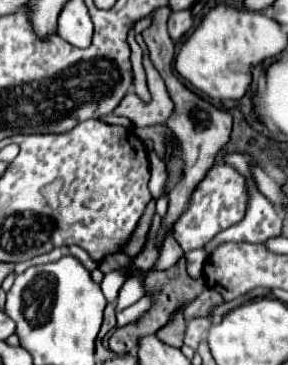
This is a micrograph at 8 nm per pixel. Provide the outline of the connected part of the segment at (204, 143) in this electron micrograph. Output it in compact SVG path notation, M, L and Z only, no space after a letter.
M165 36L165 38L157 38L149 44L149 54L151 54L151 62L157 68L157 72L161 74L161 78L165 80L169 98L173 100L173 112L167 118L167 126L173 130L173 134L181 140L183 146L183 178L177 182L177 186L171 190L169 194L169 214L167 214L167 222L169 226L173 226L173 222L177 220L177 216L187 208L189 204L189 196L195 188L195 184L199 184L199 180L203 180L205 170L209 170L213 166L213 160L217 156L217 152L229 142L229 134L231 134L231 124L233 118L229 112L215 108L213 104L209 104L207 100L199 98L193 90L189 90L185 84L181 84L181 80L177 78L175 70L173 70L173 58L175 58L175 44Z

